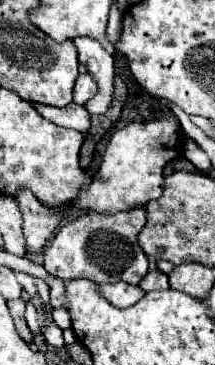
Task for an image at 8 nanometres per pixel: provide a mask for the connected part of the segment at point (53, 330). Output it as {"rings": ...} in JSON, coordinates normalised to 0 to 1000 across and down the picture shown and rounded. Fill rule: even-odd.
{"rings":[[[219,882],[191,910],[200,910],[209,937],[237,942],[247,953],[293,953],[293,948],[302,948],[302,942],[293,942],[293,904],[284,904],[256,882]]]}

